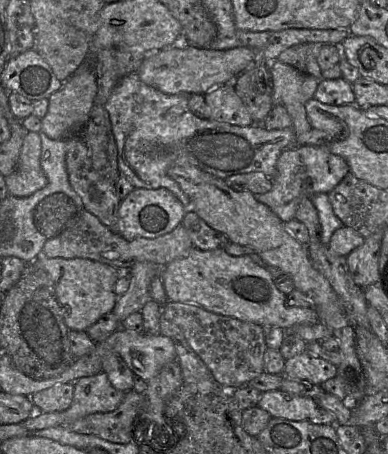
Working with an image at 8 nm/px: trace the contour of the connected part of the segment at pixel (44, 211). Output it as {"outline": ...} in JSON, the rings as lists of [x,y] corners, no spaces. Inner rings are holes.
{"outline":[[[55,193],[37,207],[34,221],[48,238],[56,237],[77,212],[76,203],[66,194]]]}

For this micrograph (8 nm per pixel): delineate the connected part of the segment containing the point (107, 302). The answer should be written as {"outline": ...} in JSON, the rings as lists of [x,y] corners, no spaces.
{"outline":[[[37,258],[39,264],[52,281],[56,297],[64,309],[64,322],[69,330],[86,332],[102,316],[113,312],[117,296],[114,287],[117,281],[117,269],[100,262],[83,258]]]}

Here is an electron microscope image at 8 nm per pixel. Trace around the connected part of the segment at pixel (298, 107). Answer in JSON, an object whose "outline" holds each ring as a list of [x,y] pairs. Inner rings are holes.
{"outline":[[[265,60],[273,82],[273,101],[281,104],[292,119],[295,136],[311,128],[305,104],[313,99],[318,79],[277,60]]]}

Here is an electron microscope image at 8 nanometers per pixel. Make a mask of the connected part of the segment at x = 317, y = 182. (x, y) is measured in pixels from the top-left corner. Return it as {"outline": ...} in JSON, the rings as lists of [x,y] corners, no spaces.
{"outline":[[[292,145],[282,151],[276,165],[276,174],[270,191],[254,195],[256,200],[269,207],[284,223],[295,219],[302,199],[316,194],[328,194],[350,172],[346,161],[332,154],[327,147]]]}

